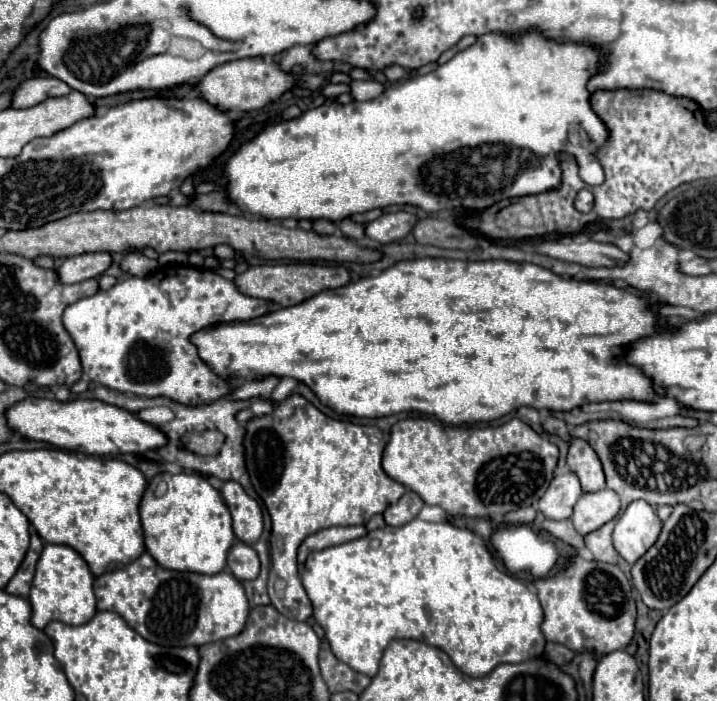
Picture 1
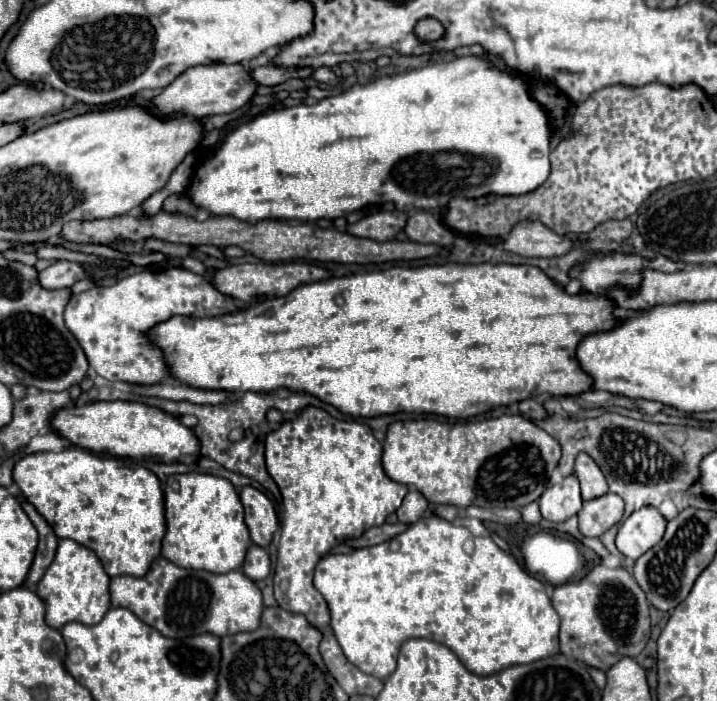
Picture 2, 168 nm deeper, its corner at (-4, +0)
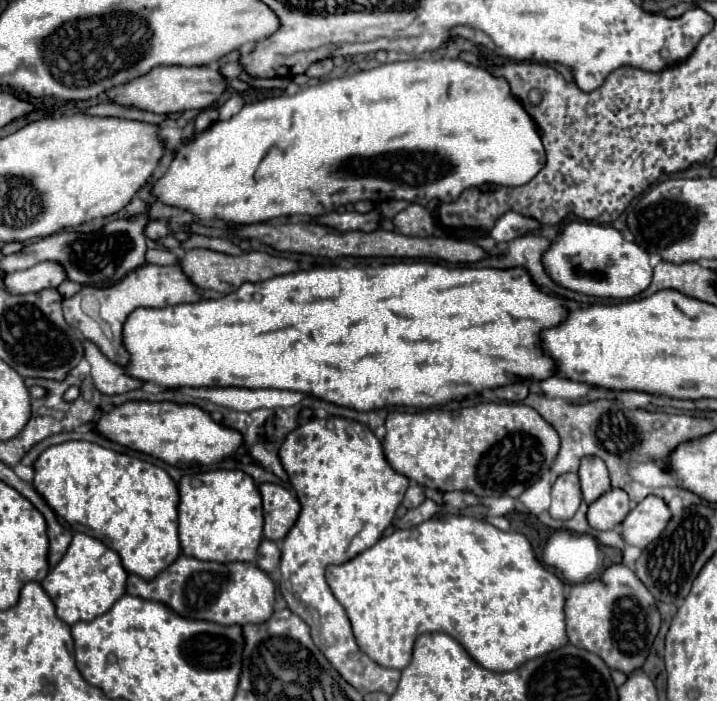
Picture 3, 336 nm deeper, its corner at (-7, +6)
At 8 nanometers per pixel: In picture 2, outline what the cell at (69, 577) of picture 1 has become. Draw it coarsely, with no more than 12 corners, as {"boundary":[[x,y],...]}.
{"boundary":[[61,540],[37,584],[47,624],[97,624],[111,578],[93,550]]}

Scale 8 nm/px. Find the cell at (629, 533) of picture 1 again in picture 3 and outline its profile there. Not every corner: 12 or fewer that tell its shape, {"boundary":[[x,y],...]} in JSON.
{"boundary":[[644,498],[622,522],[626,544],[646,548],[670,520],[666,502]]}

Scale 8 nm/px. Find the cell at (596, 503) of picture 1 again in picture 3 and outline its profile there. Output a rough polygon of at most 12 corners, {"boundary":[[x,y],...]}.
{"boundary":[[614,488],[588,506],[594,530],[612,530],[630,512],[628,494]]}

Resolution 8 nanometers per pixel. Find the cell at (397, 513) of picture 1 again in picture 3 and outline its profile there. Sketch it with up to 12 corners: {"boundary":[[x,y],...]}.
{"boundary":[[412,484],[402,506],[416,508],[426,500],[424,488]]}

